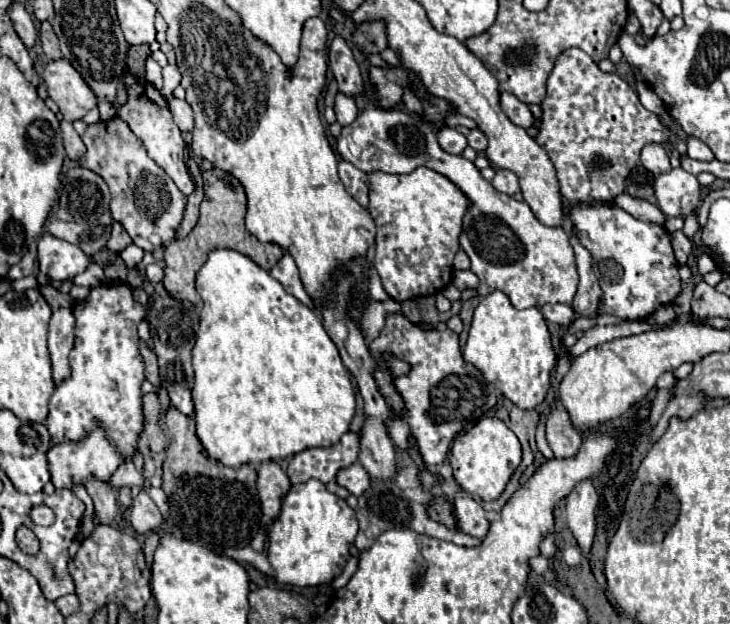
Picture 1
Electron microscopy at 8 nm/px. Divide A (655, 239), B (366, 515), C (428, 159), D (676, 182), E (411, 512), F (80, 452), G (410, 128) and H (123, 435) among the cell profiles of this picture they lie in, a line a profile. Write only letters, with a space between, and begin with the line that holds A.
A
B E
C G
D
F
H

